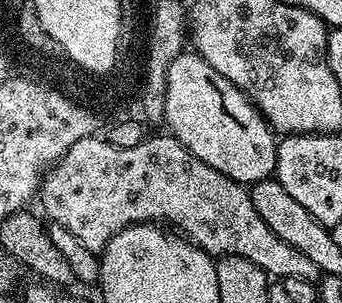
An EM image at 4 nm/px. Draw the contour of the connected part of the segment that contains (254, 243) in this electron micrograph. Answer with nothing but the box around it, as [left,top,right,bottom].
[38,134,321,283]

